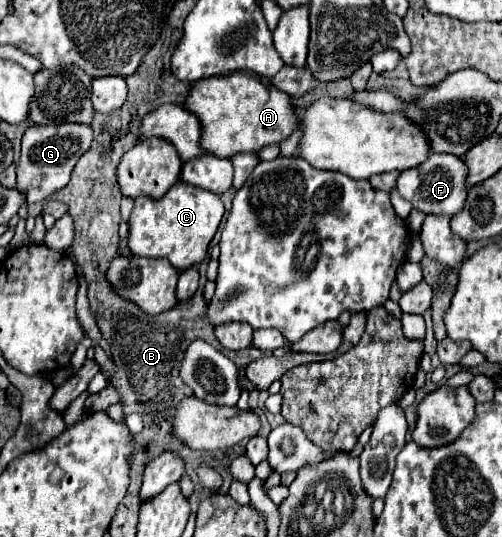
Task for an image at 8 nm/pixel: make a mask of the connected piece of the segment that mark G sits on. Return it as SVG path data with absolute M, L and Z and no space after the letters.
M48 124L48 126L28 126L22 136L20 164L16 166L18 190L26 194L28 204L40 202L70 182L72 168L78 158L90 148L92 128L88 124Z

